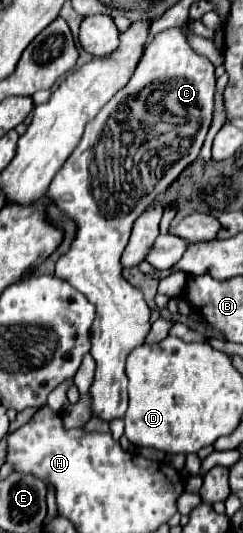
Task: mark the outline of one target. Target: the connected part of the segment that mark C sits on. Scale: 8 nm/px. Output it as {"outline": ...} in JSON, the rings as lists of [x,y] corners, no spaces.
{"outline":[[[170,28],[160,32],[154,42],[146,46],[128,84],[114,94],[114,98],[98,112],[92,122],[88,122],[80,144],[70,154],[64,168],[56,174],[52,186],[48,188],[50,202],[60,208],[64,216],[72,218],[78,226],[70,250],[60,258],[60,262],[56,262],[56,276],[70,282],[96,306],[96,320],[90,330],[90,354],[96,360],[96,376],[90,394],[92,412],[106,422],[122,418],[126,412],[128,378],[124,372],[124,360],[128,352],[144,344],[144,338],[150,330],[150,308],[146,306],[142,292],[122,278],[120,256],[128,244],[136,218],[152,204],[160,190],[166,190],[180,176],[180,170],[184,170],[188,162],[194,162],[198,158],[208,128],[212,124],[214,92],[214,64],[206,56],[200,56],[190,48],[182,30]]]}

